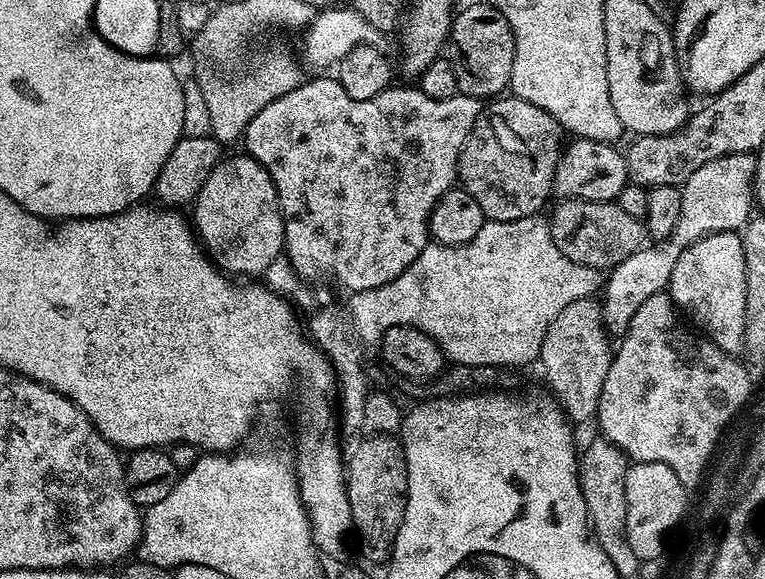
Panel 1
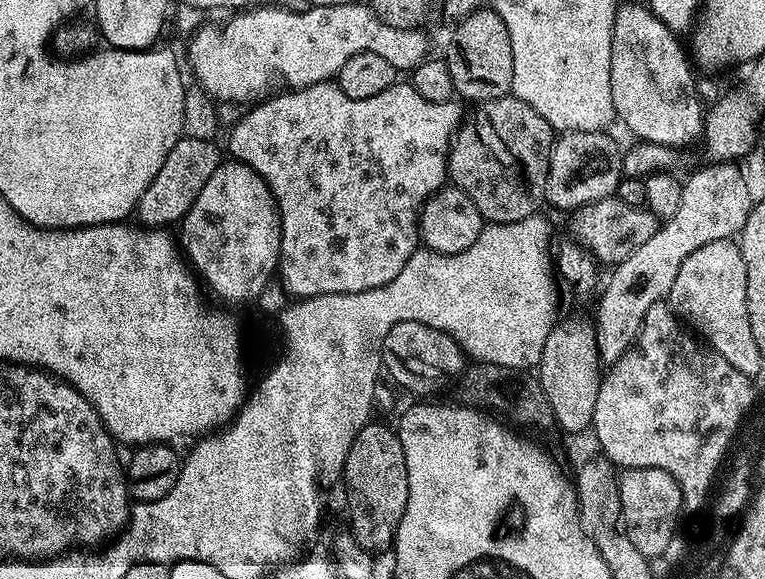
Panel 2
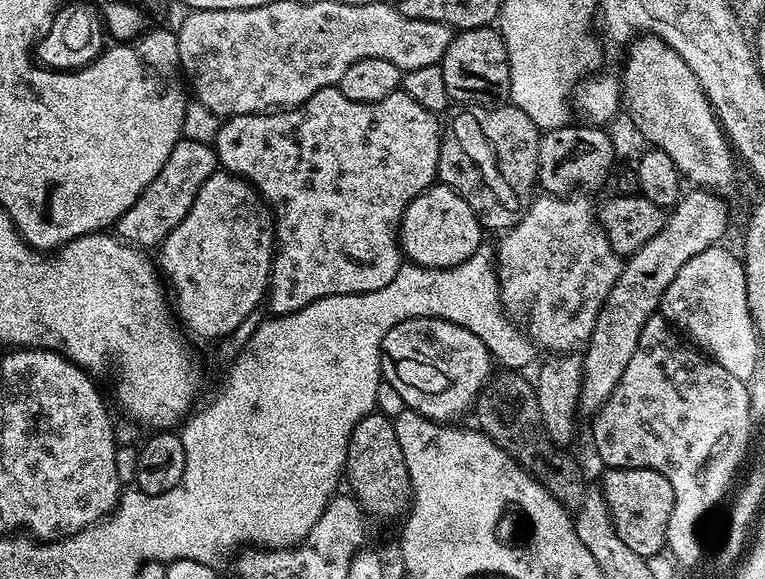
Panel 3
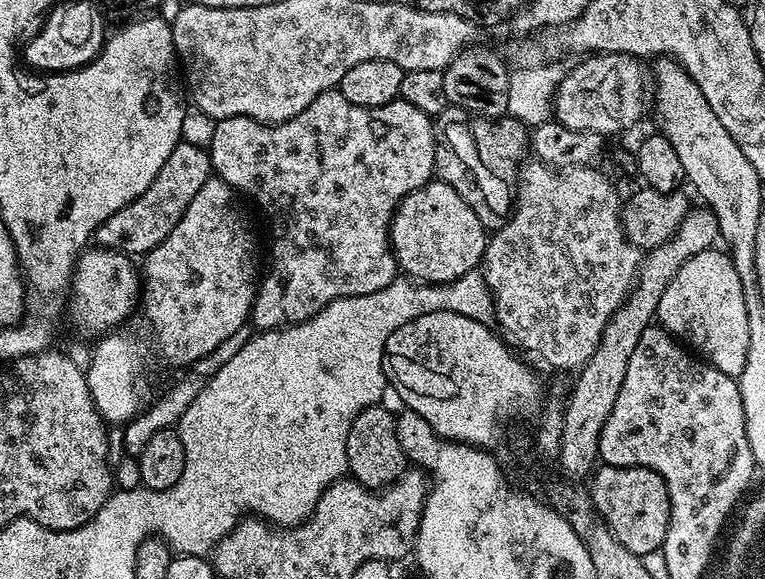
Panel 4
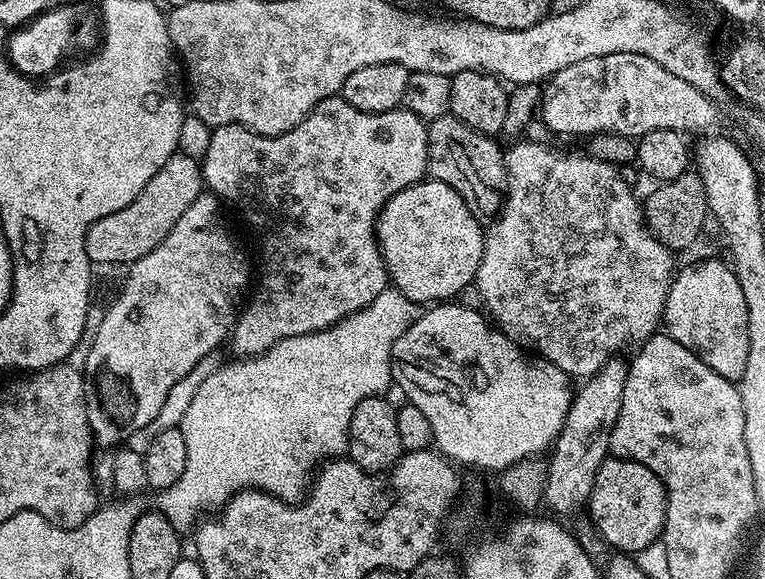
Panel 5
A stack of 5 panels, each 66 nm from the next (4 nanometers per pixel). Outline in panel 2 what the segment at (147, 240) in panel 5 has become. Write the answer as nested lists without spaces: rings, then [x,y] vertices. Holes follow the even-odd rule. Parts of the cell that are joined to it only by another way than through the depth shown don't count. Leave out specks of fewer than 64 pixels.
[[[181,136],[180,141],[166,154],[166,162],[162,162],[162,170],[150,182],[146,194],[142,194],[140,201],[136,203],[135,215],[140,216],[139,223],[146,228],[164,228],[172,226],[175,222],[183,221],[184,216],[190,210],[194,198],[206,186],[210,174],[218,170],[222,162],[219,143],[216,140],[203,140],[202,138],[190,138]]]

